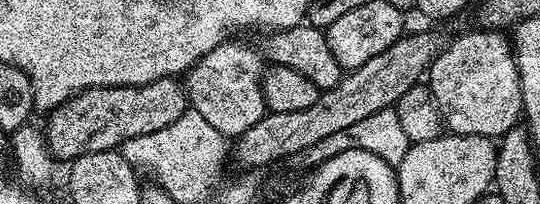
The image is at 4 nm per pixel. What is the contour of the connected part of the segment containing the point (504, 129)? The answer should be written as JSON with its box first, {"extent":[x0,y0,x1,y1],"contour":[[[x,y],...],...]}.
{"extent":[426,30,524,138],"contour":[[[475,30],[460,36],[452,45],[445,47],[426,73],[426,83],[440,110],[443,127],[449,133],[478,134],[502,138],[511,128],[521,123],[524,99],[520,89],[520,74],[516,65],[516,54],[509,37],[500,30]]]}

